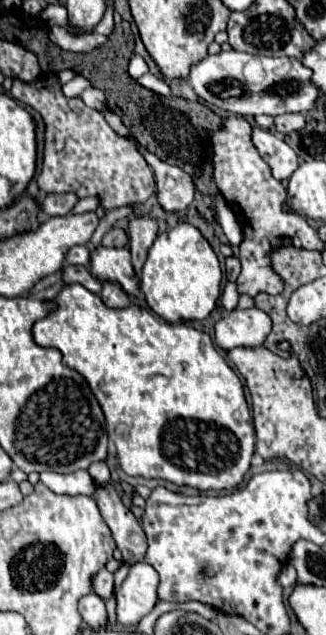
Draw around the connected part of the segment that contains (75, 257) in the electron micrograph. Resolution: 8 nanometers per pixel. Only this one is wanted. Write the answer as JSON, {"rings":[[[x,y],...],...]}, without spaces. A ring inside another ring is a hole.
{"rings":[[[74,246],[68,256],[66,256],[68,264],[82,264],[88,266],[90,264],[90,248],[88,246]]]}

